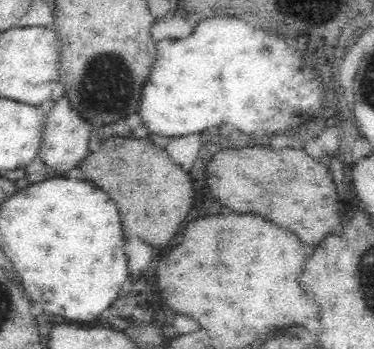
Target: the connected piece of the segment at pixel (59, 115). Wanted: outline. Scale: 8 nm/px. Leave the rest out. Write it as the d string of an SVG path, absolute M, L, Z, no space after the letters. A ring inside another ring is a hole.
M62 97L54 101L44 125L42 143L38 153L39 159L47 167L51 167L56 175L65 175L69 170L76 168L78 162L90 152L88 147L90 131L92 131L90 123L84 119L80 110L72 106L70 100Z

